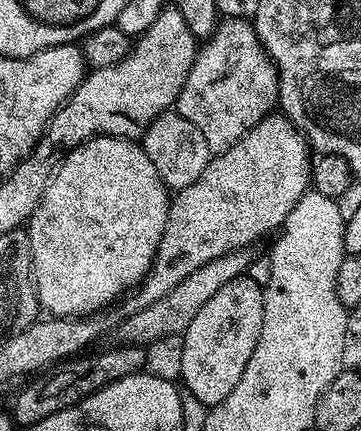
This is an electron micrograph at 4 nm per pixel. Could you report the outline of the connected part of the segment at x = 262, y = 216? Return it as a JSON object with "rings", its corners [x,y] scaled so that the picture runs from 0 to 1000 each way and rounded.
{"rings":[[[753,260],[720,276],[698,302],[687,302],[629,348],[604,350],[573,378],[557,408],[471,462],[440,580],[429,587],[427,610],[407,638],[418,647],[421,696],[432,701],[457,689],[504,645],[515,645],[587,599],[615,599],[620,589],[670,573],[662,568],[690,559],[704,543],[729,543],[737,534],[759,536],[781,527],[823,464],[834,464],[834,455],[856,439],[864,383],[867,367],[856,355],[850,323],[773,260]]]}

